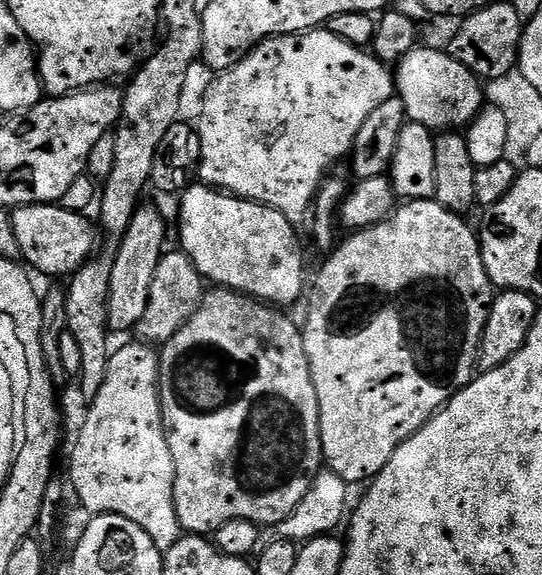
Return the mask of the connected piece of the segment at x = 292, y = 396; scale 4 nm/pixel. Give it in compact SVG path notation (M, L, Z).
M221 286L207 291L202 297L202 305L176 330L176 334L161 349L158 361L158 391L162 393L162 421L172 450L172 462L176 466L174 479L174 501L176 518L183 533L195 536L212 534L224 522L247 520L259 526L271 524L277 526L282 520L292 515L301 499L308 494L314 479L324 468L322 458L322 435L320 434L320 414L316 386L308 366L308 354L304 350L302 330L297 329L290 321L289 315L277 307L271 306L253 296L243 296L241 292L231 292Z

